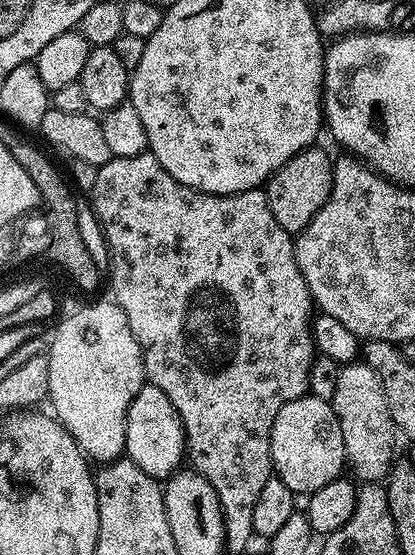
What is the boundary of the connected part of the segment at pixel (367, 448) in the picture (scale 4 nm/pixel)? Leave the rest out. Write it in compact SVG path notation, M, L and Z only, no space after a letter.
M363 361L343 364L338 373L338 389L331 404L342 425L344 458L350 471L352 467L351 474L361 484L387 480L394 462L392 446L398 440L398 432L390 417L386 393L382 393L382 381L378 381L378 373L374 373L374 369L370 369Z

